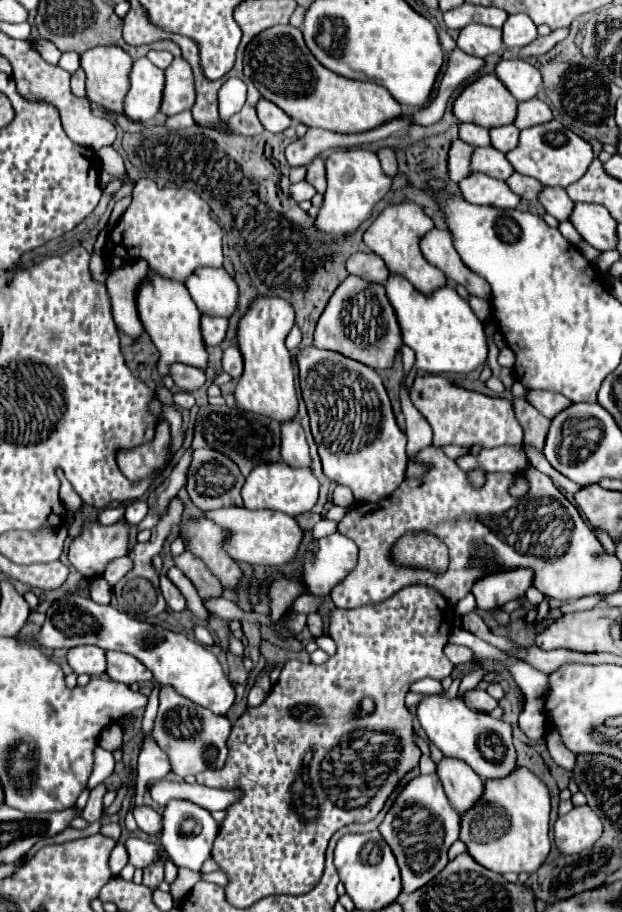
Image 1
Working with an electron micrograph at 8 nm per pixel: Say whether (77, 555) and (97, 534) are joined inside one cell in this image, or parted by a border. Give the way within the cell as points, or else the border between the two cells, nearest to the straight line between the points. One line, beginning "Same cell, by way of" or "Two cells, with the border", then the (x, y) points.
Same cell, by way of (80, 557)

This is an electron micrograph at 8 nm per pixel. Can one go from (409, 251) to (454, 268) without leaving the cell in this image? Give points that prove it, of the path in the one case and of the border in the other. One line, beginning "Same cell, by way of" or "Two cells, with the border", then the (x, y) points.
Two cells, with the border (435, 226), (422, 237), (419, 244), (420, 251), (430, 265), (437, 267), (444, 273), (447, 280)

